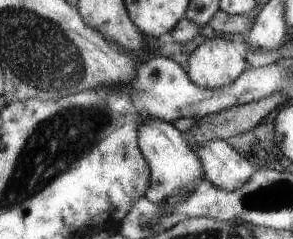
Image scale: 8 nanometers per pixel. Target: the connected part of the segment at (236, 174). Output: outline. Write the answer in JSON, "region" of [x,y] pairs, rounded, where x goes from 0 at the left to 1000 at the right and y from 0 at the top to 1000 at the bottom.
{"region":[[[717,586],[666,632],[689,674],[710,774],[761,787],[771,803],[819,795],[874,728],[877,703],[778,590]]]}

